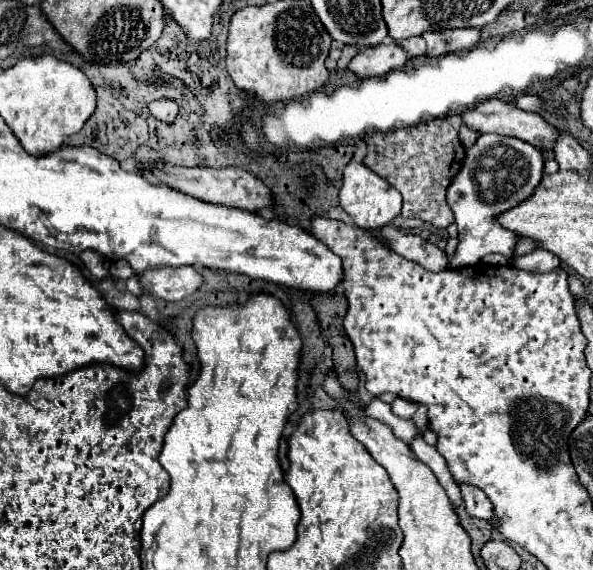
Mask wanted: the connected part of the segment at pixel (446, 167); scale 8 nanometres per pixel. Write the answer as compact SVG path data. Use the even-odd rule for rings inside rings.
M432 119L414 127L374 133L368 139L364 165L402 193L402 217L420 217L436 229L446 229L454 223L454 215L446 203L446 187L462 167L464 153L466 151L458 141L456 127L448 119Z

